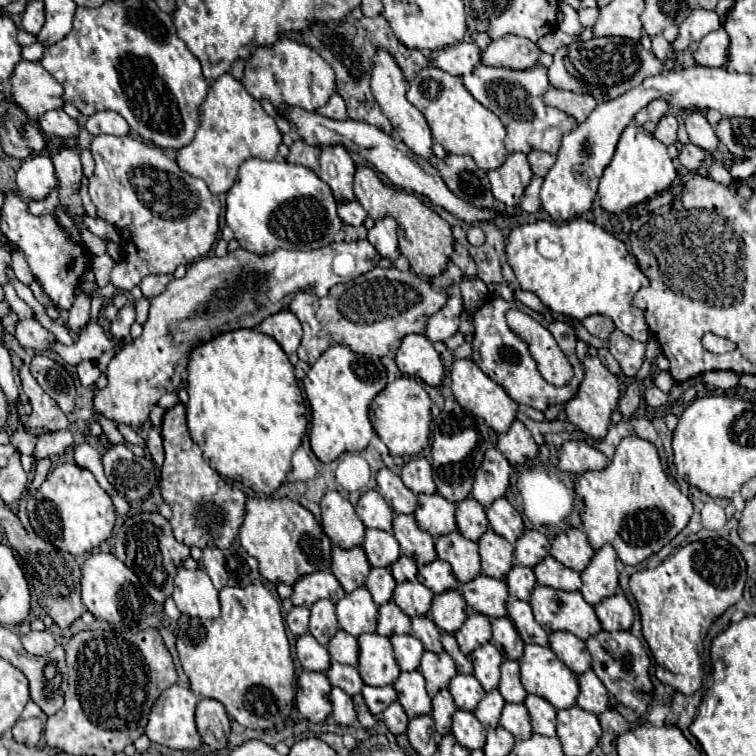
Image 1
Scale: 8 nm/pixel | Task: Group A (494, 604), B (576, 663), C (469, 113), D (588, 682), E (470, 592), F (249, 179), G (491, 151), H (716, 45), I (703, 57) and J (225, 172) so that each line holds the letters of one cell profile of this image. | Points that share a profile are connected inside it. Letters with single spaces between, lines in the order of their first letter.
A E
B
C G
D
F
H I
J

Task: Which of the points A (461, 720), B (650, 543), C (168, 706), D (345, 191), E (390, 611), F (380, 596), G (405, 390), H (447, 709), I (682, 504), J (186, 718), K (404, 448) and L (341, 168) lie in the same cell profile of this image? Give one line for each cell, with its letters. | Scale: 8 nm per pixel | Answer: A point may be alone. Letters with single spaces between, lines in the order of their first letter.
A
B I
C J
D L
E
F
G K
H

